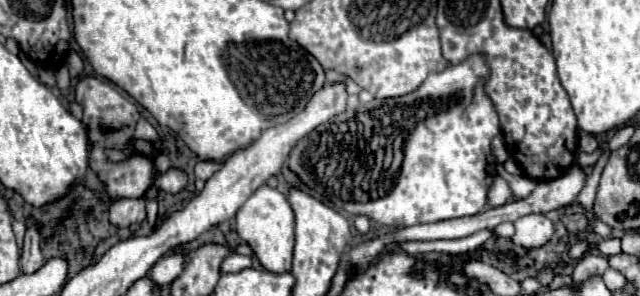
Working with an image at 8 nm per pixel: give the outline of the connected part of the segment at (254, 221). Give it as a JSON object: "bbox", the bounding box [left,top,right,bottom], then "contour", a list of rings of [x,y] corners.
{"bbox":[237,185,295,273],"contour":[[[261,185],[237,211],[239,237],[251,245],[261,265],[271,273],[291,271],[293,243],[295,243],[293,229],[295,229],[295,215],[287,197],[279,189],[273,189],[269,185]]]}

